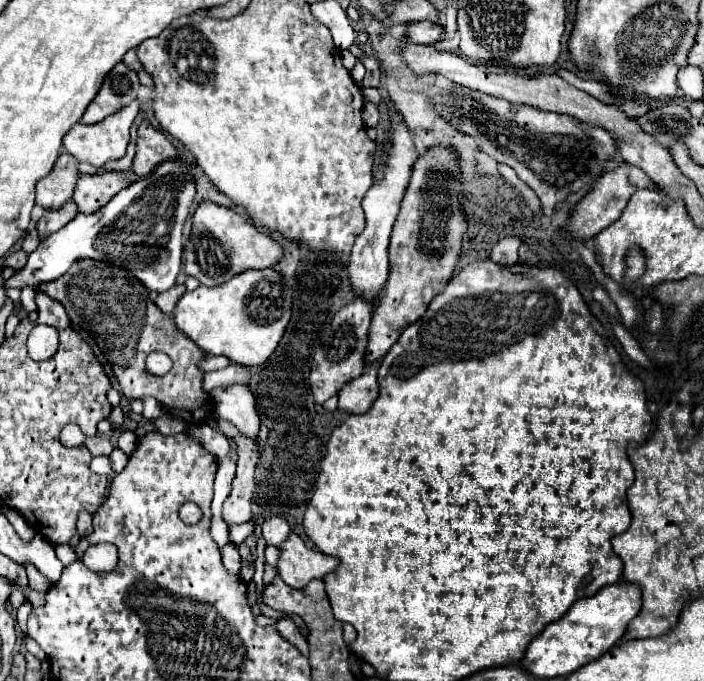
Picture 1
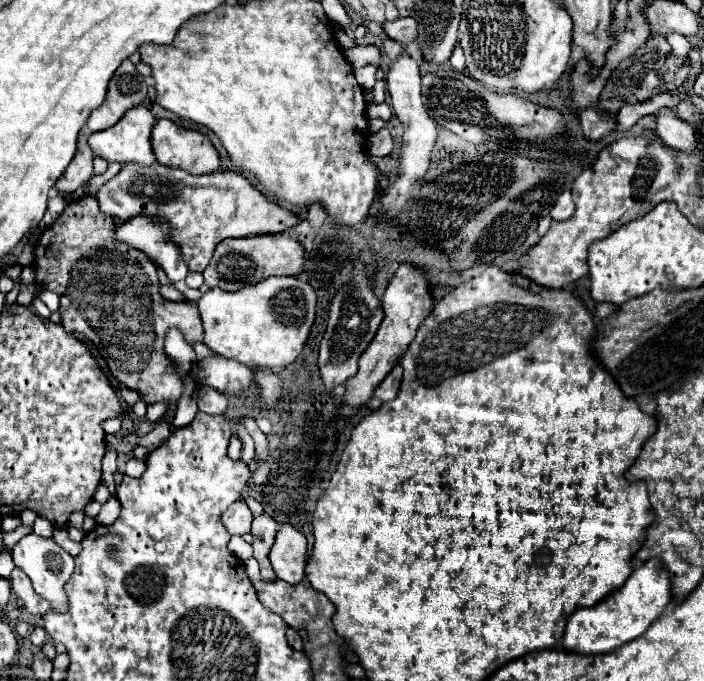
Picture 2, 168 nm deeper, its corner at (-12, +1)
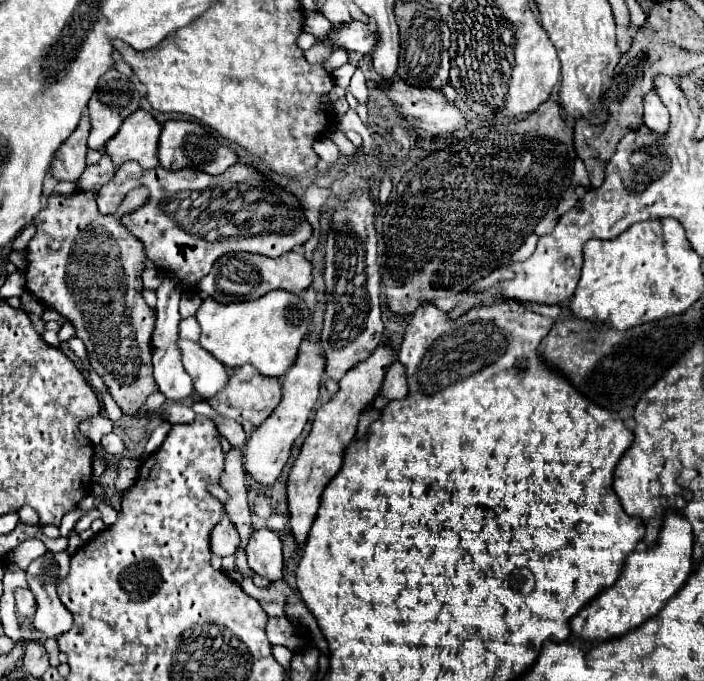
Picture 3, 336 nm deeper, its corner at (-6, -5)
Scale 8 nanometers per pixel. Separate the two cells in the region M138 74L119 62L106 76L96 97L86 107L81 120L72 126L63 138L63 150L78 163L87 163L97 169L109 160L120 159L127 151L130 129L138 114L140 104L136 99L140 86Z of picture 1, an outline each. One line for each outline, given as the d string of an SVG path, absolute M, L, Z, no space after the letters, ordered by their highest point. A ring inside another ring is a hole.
M119 62L110 70L79 122L91 125L111 117L118 110L137 100L140 85L138 74L123 62Z
M138 100L118 110L111 117L96 124L76 123L63 138L63 150L71 154L78 163L87 163L97 169L102 168L109 160L120 159L127 151L130 140L130 129L138 114L140 104Z

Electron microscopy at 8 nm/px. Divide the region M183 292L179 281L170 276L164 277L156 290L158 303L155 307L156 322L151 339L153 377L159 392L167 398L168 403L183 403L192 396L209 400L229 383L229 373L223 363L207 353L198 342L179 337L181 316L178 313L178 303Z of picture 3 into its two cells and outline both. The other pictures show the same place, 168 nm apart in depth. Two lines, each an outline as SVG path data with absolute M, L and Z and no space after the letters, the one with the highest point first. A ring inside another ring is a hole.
M170 276L164 277L162 284L159 285L156 290L158 303L155 307L156 322L151 339L153 377L155 383L157 383L159 392L162 392L167 398L168 403L183 403L185 399L196 396L192 379L190 375L187 375L187 371L183 367L181 352L177 344L180 338L179 324L181 321L180 313L178 313L178 303L180 302L183 292L179 281Z
M179 338L177 344L183 367L192 379L196 397L201 400L212 399L229 383L227 367L207 353L198 342Z

